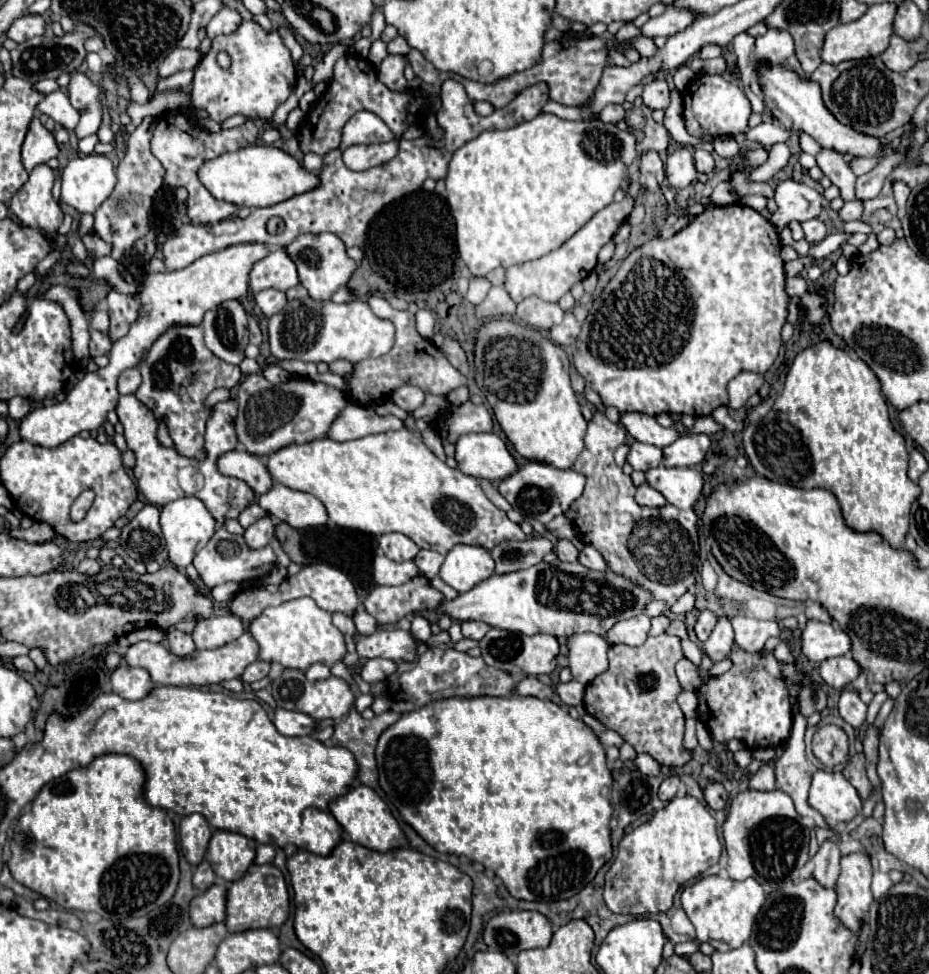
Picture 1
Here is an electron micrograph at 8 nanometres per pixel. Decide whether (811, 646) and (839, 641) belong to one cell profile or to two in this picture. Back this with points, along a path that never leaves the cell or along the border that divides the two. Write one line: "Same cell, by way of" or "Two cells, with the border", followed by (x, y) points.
Same cell, by way of (825, 640)

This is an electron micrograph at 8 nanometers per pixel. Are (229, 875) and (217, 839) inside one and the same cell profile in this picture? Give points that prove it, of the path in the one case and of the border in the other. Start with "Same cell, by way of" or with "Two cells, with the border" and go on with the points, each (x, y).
Same cell, by way of (228, 871), (223, 841)

